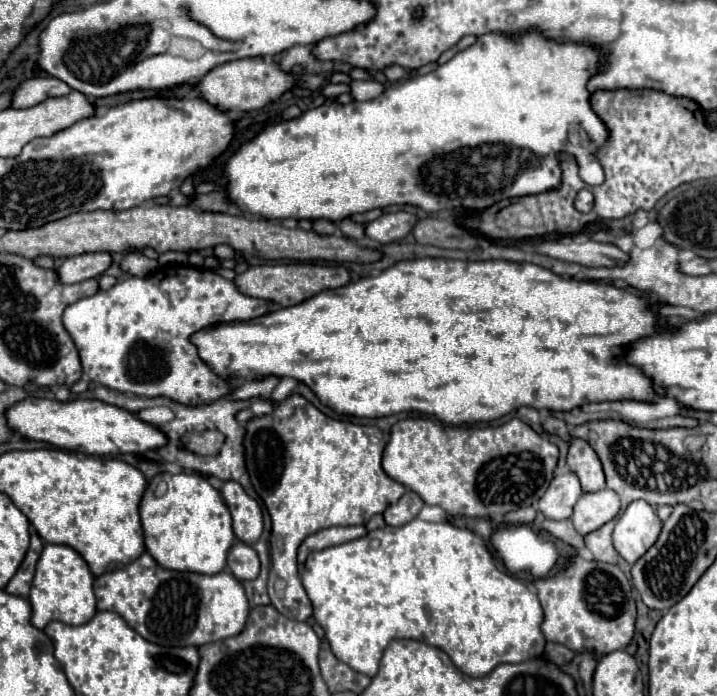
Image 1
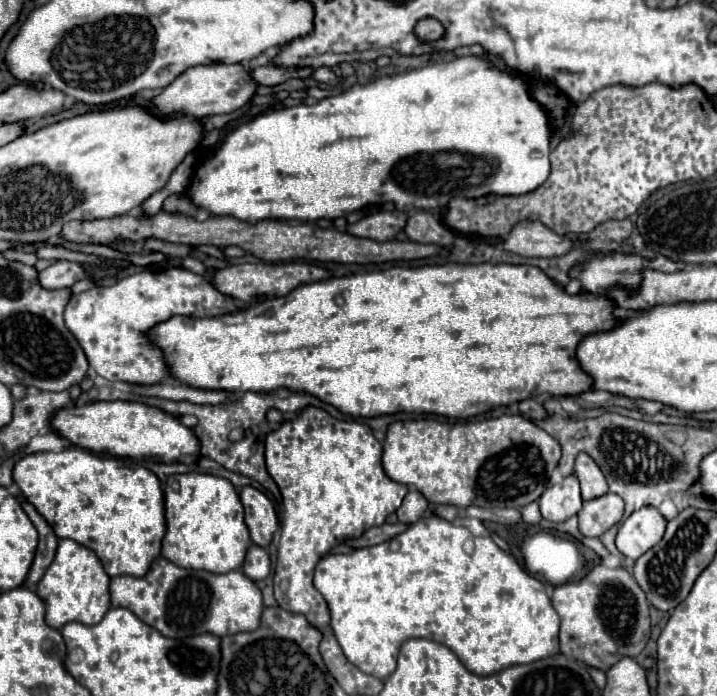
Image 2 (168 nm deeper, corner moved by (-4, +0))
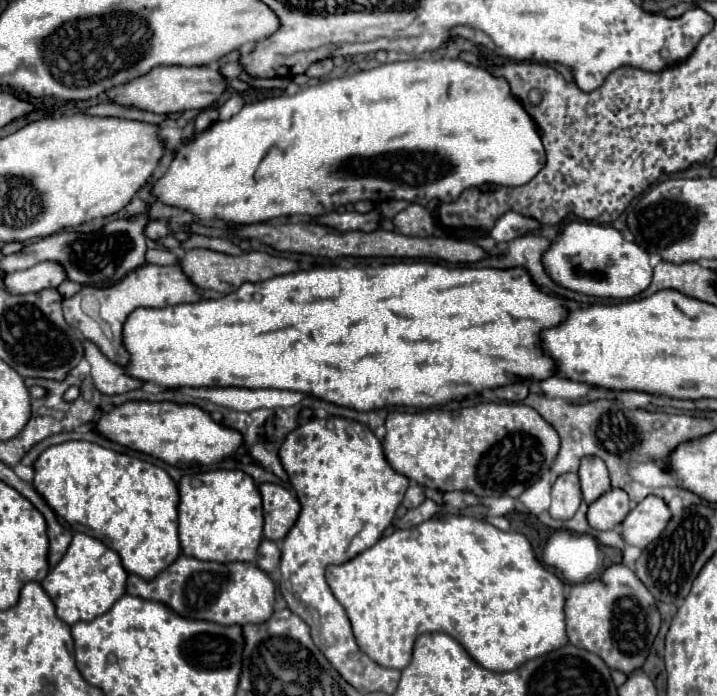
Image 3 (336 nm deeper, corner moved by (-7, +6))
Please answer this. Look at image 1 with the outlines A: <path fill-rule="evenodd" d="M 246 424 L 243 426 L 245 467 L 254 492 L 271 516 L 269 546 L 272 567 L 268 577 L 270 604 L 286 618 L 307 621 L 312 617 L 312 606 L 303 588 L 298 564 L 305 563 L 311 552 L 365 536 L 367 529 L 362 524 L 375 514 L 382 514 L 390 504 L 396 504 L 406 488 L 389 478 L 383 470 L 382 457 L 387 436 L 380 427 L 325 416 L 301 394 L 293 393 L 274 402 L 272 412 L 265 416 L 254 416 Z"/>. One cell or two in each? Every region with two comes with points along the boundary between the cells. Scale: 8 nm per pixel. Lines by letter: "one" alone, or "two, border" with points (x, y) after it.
A: two, border (361, 525), (333, 525), (307, 535), (296, 550), (296, 561), (298, 563)

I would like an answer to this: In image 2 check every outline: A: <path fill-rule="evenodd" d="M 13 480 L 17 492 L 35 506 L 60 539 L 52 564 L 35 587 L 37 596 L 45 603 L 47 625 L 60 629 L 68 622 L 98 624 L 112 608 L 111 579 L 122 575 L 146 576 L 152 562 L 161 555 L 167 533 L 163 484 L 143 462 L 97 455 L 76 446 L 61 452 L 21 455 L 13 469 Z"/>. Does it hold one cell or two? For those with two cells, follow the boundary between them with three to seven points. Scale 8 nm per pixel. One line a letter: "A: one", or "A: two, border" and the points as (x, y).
A: two, border (60, 539), (74, 539), (88, 547), (97, 556), (103, 569), (112, 578)

